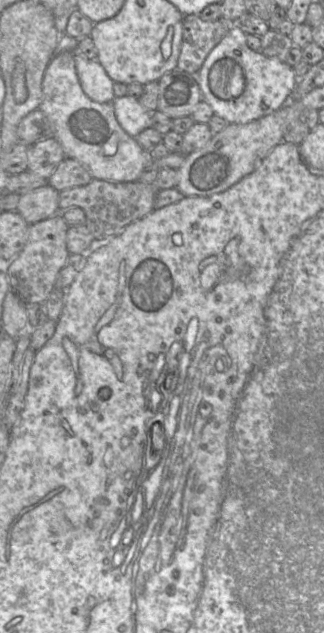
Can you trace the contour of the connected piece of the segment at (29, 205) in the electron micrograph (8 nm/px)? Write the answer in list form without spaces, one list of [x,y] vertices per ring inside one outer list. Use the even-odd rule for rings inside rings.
[[[50,185],[29,191],[20,196],[17,212],[30,225],[60,214],[59,193]]]

